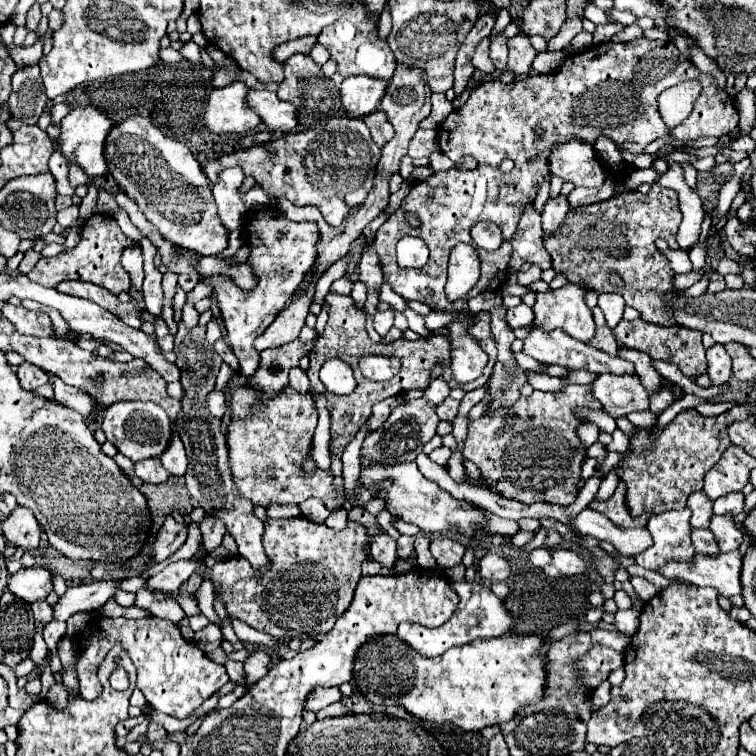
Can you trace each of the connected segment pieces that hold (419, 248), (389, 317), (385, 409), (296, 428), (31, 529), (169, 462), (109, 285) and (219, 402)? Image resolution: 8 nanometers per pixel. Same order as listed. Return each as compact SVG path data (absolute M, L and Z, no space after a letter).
M402 237L398 241L398 263L402 267L422 267L428 261L428 247L420 237Z
M390 309L390 311L378 311L378 313L374 315L374 329L376 329L382 337L388 333L388 329L392 327L392 323L394 323L394 309Z
M400 395L400 397L392 397L392 399L382 399L380 403L376 403L372 409L372 417L370 417L370 431L378 429L380 421L386 421L390 417L392 409L398 407L402 401L404 401L404 397Z
M240 385L236 389L232 389L232 423L228 427L228 455L230 455L230 467L232 467L232 479L234 479L234 487L240 491L240 495L244 495L248 501L252 503L260 503L262 507L268 507L268 503L302 503L308 497L318 497L324 501L324 505L328 509L336 509L346 505L344 493L334 491L332 485L332 473L330 471L322 471L316 469L310 475L304 475L300 471L302 461L308 453L308 447L312 443L312 433L316 429L318 423L318 411L312 403L310 395L298 395L290 385L276 397L270 399L264 411L252 411L250 405L256 401L256 391Z
M16 507L2 523L2 533L4 533L6 541L14 547L36 549L40 543L42 529L30 509Z
M172 431L172 443L168 443L168 451L164 451L164 455L160 455L160 463L172 475L184 475L186 473L188 459L186 459L184 443L182 443L180 435L176 435L176 431Z
M94 213L88 221L84 221L82 225L82 233L80 233L80 241L74 249L60 253L56 257L42 257L36 267L28 273L28 279L44 285L44 287L56 287L60 281L68 281L68 279L78 279L78 281L88 281L94 285L100 285L104 289L108 289L110 293L118 295L122 291L130 291L132 281L128 271L120 265L120 255L122 249L126 245L130 245L132 241L128 237L124 237L124 233L120 231L118 223L104 215L104 213Z
M212 391L212 395L208 395L208 399L206 399L206 407L208 407L208 411L210 411L214 417L222 417L224 411L226 411L226 405L224 405L224 393Z

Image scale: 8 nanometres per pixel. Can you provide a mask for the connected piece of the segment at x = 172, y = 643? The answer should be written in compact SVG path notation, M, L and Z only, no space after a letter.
M158 617L144 619L98 619L91 620L86 629L78 635L78 681L80 695L84 699L96 699L102 693L102 685L96 677L96 667L114 645L124 645L130 659L138 667L138 689L144 693L146 701L166 715L186 719L190 717L212 693L230 681L224 665L214 663L202 649L192 641L186 641L178 625Z

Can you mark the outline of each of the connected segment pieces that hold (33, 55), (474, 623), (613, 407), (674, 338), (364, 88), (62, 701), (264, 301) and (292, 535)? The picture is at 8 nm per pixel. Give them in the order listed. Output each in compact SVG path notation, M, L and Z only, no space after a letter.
M46 31L46 35L36 41L32 47L18 47L18 45L8 45L8 51L10 51L10 57L14 59L14 63L18 65L32 65L32 63L38 63L40 57L42 57L42 45L44 41L52 37L52 31Z
M452 583L452 589L456 591L456 595L460 597L458 609L454 611L452 619L448 623L444 623L442 627L436 629L428 629L422 627L418 623L400 623L398 627L398 637L412 647L416 653L424 655L424 657L436 657L442 655L444 651L452 649L452 647L462 647L474 639L482 639L482 637L500 637L504 633L508 633L514 625L510 613L506 611L504 603L482 583Z
M604 373L598 375L590 387L594 399L598 399L614 419L648 409L648 395L638 375Z
M634 319L634 321L620 321L614 329L612 335L616 339L616 343L624 349L634 349L640 353L650 355L652 359L660 359L660 361L668 361L672 365L676 365L682 375L686 377L700 377L704 373L708 373L708 365L706 365L706 349L702 345L702 333L700 331L692 331L692 329L684 329L678 325L670 325L670 327L662 327L662 325L654 325L654 323L646 323L642 319Z
M366 75L344 79L340 85L340 95L346 115L356 115L356 119L362 119L376 111L386 91L386 85L388 85L386 81L372 79Z
M54 683L52 689L48 691L48 701L56 707L56 709L64 709L66 707L66 697L68 697L68 691L64 687L64 683Z
M274 207L252 209L244 219L244 235L250 255L246 259L252 265L254 277L258 279L256 287L250 291L240 289L232 277L228 275L210 275L200 281L214 287L214 297L218 301L222 321L228 331L228 341L234 355L240 361L240 373L250 377L258 367L258 351L254 351L252 341L264 333L264 329L276 319L276 315L286 307L298 287L302 287L304 279L312 273L312 263L316 263L316 243L320 241L320 231L314 221L294 223L284 219L284 213Z
M267 517L263 524L262 543L272 563L266 573L256 573L242 557L224 559L212 567L204 567L202 573L212 581L214 589L218 591L218 597L226 605L226 611L232 619L244 621L256 631L264 631L276 639L300 635L326 635L328 631L332 631L336 619L348 609L356 583L360 579L360 565L370 559L366 553L366 545L370 543L366 527L356 521L348 521L342 531L336 531L326 523L314 523L306 517Z

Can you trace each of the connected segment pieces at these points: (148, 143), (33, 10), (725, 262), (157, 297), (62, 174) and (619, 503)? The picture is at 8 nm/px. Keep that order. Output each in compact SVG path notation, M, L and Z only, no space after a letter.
M130 115L106 135L104 157L114 181L164 239L200 255L216 255L228 245L228 231L216 213L212 183L184 143L166 137L148 119Z
M34 3L32 7L30 7L30 11L28 11L28 19L26 19L26 27L28 27L28 31L36 31L36 27L38 27L38 23L40 23L40 5L38 3Z
M724 257L718 267L716 267L720 273L734 273L734 275L740 275L742 273L742 267L740 267L740 261L734 261L734 259L728 259Z
M142 239L140 245L142 245L142 249L144 249L144 273L146 273L146 277L144 277L144 287L142 287L142 291L144 291L144 301L146 301L148 313L156 317L156 315L160 315L162 303L164 303L162 287L160 287L160 283L162 283L162 273L160 273L160 271L156 269L156 265L154 265L154 255L156 255L158 251L156 251L156 247L154 247L148 239Z
M54 151L50 157L50 173L56 177L56 189L60 195L74 195L74 189L68 183L68 163L60 151Z
M618 481L618 487L614 491L614 495L606 501L600 501L600 499L592 499L592 509L600 511L602 515L606 515L612 523L620 525L620 527L646 527L648 519L652 515L638 515L634 517L630 511L628 511L628 505L626 505L626 491L624 491L624 483Z

